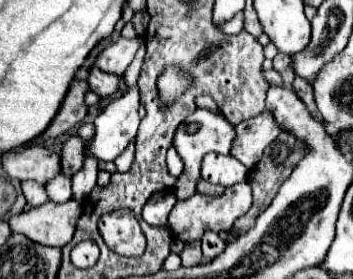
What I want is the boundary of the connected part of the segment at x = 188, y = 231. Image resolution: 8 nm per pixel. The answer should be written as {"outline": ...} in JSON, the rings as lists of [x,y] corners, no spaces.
{"outline":[[[240,182],[240,184],[234,184],[232,188],[226,188],[226,192],[222,196],[194,194],[194,196],[190,196],[186,200],[178,200],[174,204],[172,216],[170,216],[170,230],[182,242],[194,242],[194,240],[200,240],[206,230],[212,230],[212,232],[230,230],[232,224],[250,210],[250,204],[252,204],[252,192],[250,192],[248,182]]]}

